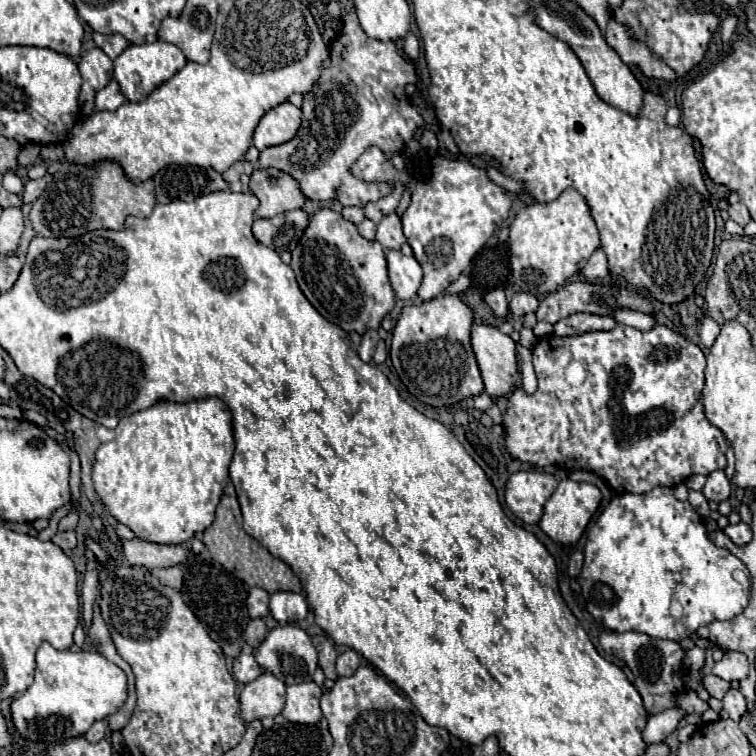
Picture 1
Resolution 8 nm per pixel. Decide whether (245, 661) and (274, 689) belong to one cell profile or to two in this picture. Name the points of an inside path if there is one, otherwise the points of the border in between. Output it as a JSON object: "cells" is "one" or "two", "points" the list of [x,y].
{"cells":"two","points":[[241,686],[249,684],[249,682],[253,682],[253,680],[259,678],[259,676],[261,676],[261,674],[263,674],[264,671]]}

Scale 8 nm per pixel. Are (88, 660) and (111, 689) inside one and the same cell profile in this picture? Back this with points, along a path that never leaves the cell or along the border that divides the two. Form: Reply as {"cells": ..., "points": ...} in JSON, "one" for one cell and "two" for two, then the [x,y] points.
{"cells":"one","points":[[96,676]]}

